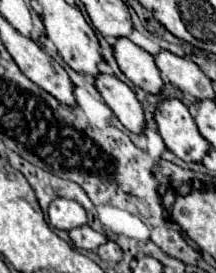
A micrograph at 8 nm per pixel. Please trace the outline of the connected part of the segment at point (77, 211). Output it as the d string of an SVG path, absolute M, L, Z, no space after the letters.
M57 198L49 206L49 222L53 228L69 232L71 228L87 224L87 212L81 204L75 204L75 200Z

